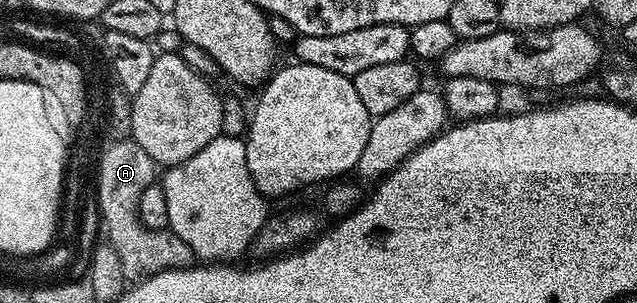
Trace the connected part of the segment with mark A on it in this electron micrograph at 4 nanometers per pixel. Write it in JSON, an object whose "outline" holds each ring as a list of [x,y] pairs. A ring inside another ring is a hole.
{"outline":[[[131,139],[114,141],[107,147],[109,149],[100,157],[100,186],[97,187],[96,193],[100,196],[100,217],[104,220],[105,227],[108,228],[106,241],[118,253],[126,277],[143,279],[167,269],[189,268],[194,258],[190,247],[186,247],[186,243],[182,243],[178,235],[174,235],[168,229],[148,229],[138,219],[138,199],[142,199],[142,191],[146,191],[146,187],[153,185],[158,177],[156,161],[150,159],[150,155],[146,155],[146,151],[142,151],[142,147],[138,147],[138,143]]]}

